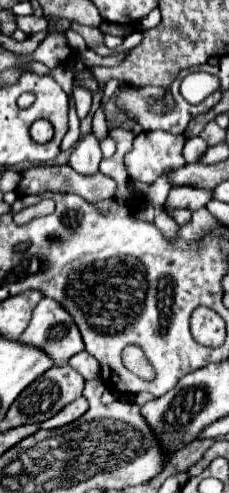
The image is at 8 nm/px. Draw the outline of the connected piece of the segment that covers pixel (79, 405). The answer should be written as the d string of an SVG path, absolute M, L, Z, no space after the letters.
M80 396L78 400L74 400L74 402L68 404L66 408L62 408L62 412L58 412L56 416L52 416L52 420L44 420L44 422L38 424L38 426L40 426L40 428L58 428L58 426L64 426L64 424L80 418L88 408L88 401L84 396Z

